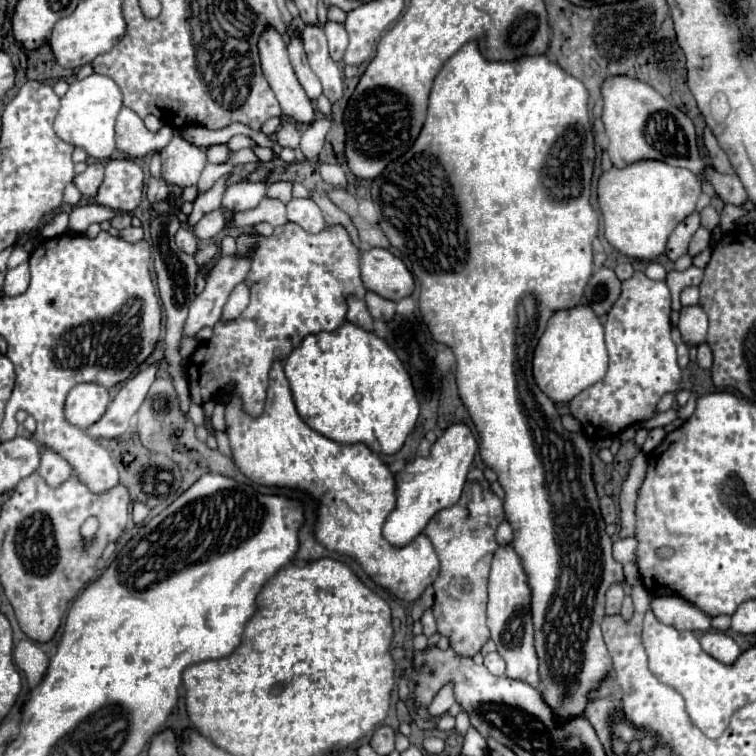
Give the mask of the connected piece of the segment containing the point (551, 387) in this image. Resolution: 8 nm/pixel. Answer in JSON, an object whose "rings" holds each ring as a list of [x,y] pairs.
{"rings":[[[586,305],[556,311],[534,351],[536,385],[556,403],[568,403],[578,393],[598,383],[608,371],[608,353],[604,345],[604,329]]]}

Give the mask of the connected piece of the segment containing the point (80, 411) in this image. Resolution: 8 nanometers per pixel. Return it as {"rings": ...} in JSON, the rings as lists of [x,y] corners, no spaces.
{"rings":[[[78,383],[66,397],[66,419],[76,427],[94,425],[110,405],[110,391],[98,383]]]}

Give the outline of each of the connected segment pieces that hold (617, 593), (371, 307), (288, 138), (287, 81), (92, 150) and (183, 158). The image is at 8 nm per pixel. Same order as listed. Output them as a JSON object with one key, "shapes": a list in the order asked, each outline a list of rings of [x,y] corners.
{"shapes":[[[[612,583],[612,585],[610,585],[610,589],[606,591],[606,613],[608,613],[608,615],[620,613],[622,599],[624,599],[622,583]]],[[[372,291],[366,293],[364,297],[366,301],[366,307],[372,315],[372,319],[382,319],[382,321],[390,321],[394,317],[394,311],[396,311],[396,303],[390,301],[390,299],[384,299]]],[[[286,123],[280,127],[280,131],[276,133],[276,141],[282,145],[282,147],[290,147],[290,149],[296,149],[300,145],[300,131],[294,123]]],[[[268,29],[260,41],[258,41],[258,49],[260,49],[260,61],[262,61],[262,71],[264,71],[264,77],[268,79],[268,85],[270,89],[274,91],[280,107],[282,107],[282,113],[300,123],[300,125],[310,125],[314,119],[316,119],[316,107],[310,99],[306,99],[306,93],[302,91],[302,85],[298,83],[296,75],[294,75],[294,69],[290,67],[290,59],[288,59],[288,51],[286,51],[286,41],[280,33],[276,33],[274,29]]],[[[92,73],[92,75],[84,77],[82,81],[74,81],[70,85],[68,93],[62,97],[62,107],[54,121],[54,131],[62,141],[86,149],[86,153],[90,157],[108,159],[108,157],[112,157],[112,153],[116,149],[114,123],[116,123],[120,109],[122,109],[122,91],[114,83],[114,79]]],[[[174,131],[172,141],[160,151],[162,157],[162,179],[176,187],[196,185],[200,173],[206,165],[204,149],[184,141],[178,131]]]]}

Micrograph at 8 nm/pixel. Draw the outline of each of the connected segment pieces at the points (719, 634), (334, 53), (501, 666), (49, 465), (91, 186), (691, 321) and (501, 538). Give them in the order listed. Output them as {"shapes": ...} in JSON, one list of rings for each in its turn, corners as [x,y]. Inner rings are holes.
{"shapes":[[[[706,631],[700,635],[700,645],[706,653],[716,657],[722,663],[732,663],[740,655],[736,641],[724,631]]],[[[326,21],[324,23],[324,33],[328,37],[328,47],[330,47],[330,57],[334,61],[340,61],[344,55],[344,49],[348,45],[348,33],[344,29],[342,23],[334,23],[334,21]]],[[[488,653],[484,657],[484,665],[492,675],[504,675],[504,671],[506,671],[506,663],[498,653]]],[[[44,447],[44,451],[40,453],[38,473],[46,479],[46,483],[50,487],[58,487],[60,483],[64,483],[72,475],[72,467],[66,459],[62,459],[62,455]]],[[[90,163],[88,169],[80,175],[74,177],[74,185],[78,187],[78,191],[92,199],[96,193],[98,193],[98,187],[102,185],[102,179],[104,179],[104,163]]],[[[700,305],[682,307],[678,329],[680,329],[682,339],[688,347],[704,343],[706,341],[706,331],[708,331],[708,317],[702,311],[702,307]]],[[[504,519],[502,523],[500,523],[500,527],[498,527],[498,531],[496,531],[496,541],[500,543],[500,545],[506,545],[506,543],[510,543],[512,541],[512,527],[510,527],[510,523]]]]}

